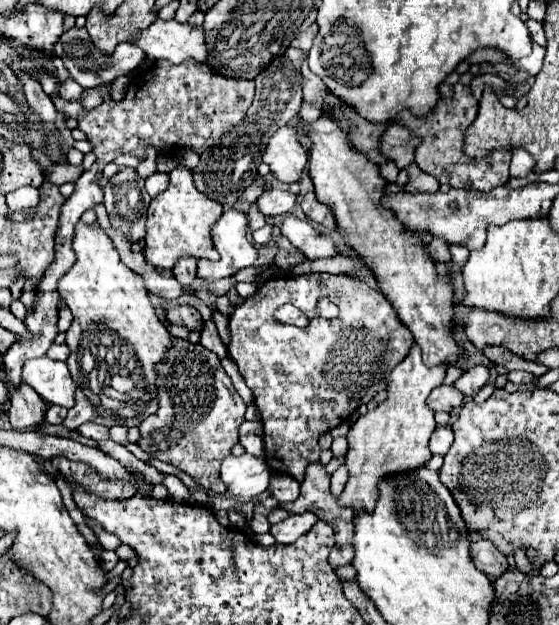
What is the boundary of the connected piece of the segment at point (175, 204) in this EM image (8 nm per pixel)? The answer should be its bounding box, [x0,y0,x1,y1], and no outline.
[145,164,223,268]

